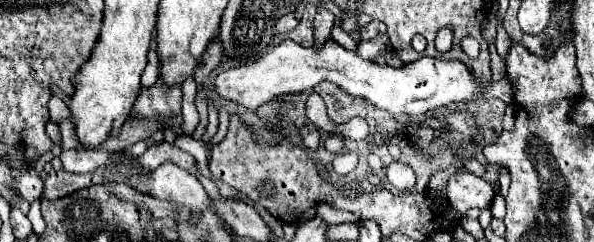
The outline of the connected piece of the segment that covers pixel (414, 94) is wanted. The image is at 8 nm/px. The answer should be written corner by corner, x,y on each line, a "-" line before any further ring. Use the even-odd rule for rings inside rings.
285,39
263,57
247,65
233,67
229,71
221,71
215,79
215,93
225,101
233,101
239,107
255,111
259,105
271,101
275,95
301,93
313,89
325,79
339,85
345,93
365,97
379,109
397,115
421,115
431,109
445,107
453,101
475,101
481,99
481,93
485,91
485,85
477,85
471,71
461,61
421,57
401,69
393,69
389,65
365,63
365,59
361,59
357,53
343,49
333,39
319,51
311,51
307,47
301,47
299,43

